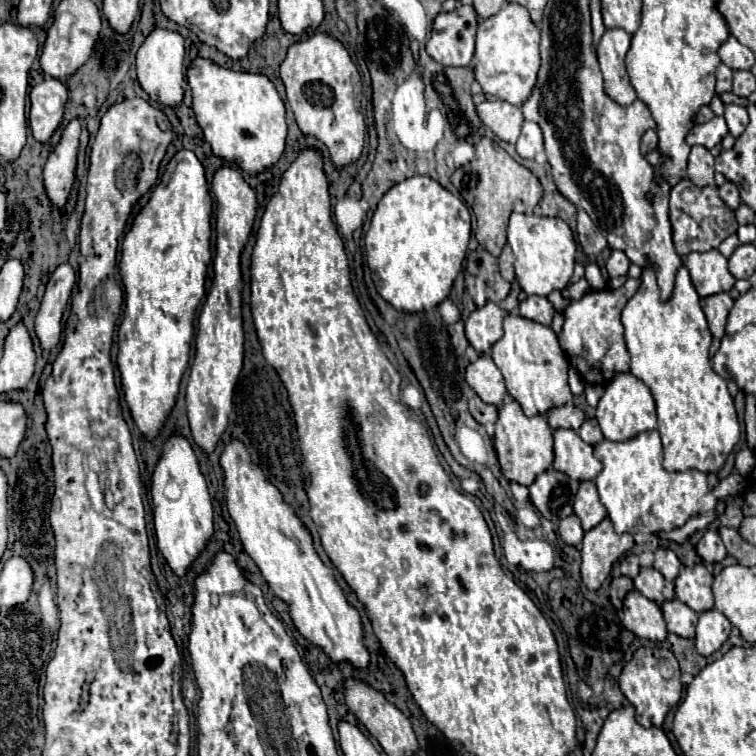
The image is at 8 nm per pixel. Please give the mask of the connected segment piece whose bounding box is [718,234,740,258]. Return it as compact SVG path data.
M732 234L732 236L728 236L720 246L718 246L718 250L726 256L726 258L730 258L732 256L732 252L736 250L736 246L740 244L740 240L738 240L738 236L736 234Z

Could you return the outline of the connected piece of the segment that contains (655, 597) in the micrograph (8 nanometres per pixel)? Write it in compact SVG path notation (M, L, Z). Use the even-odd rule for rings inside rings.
M642 568L634 578L634 588L644 594L648 600L662 606L668 600L674 600L674 584L664 580L664 576L654 568Z

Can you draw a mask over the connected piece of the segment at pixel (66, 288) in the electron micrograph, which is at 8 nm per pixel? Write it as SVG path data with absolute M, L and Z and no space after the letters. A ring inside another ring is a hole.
M60 264L46 284L46 292L36 314L36 336L42 350L50 350L60 342L62 336L62 316L68 304L70 292L74 288L76 274L70 264Z

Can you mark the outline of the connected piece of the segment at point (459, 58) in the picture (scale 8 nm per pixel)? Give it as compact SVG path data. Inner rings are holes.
M460 6L454 12L440 12L432 26L432 36L426 42L426 52L444 66L468 66L474 56L474 44L476 44L476 12L472 6Z

